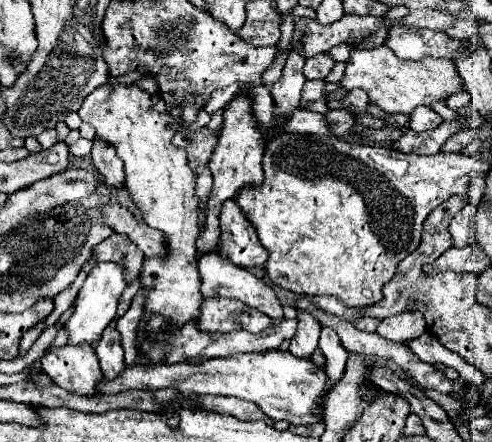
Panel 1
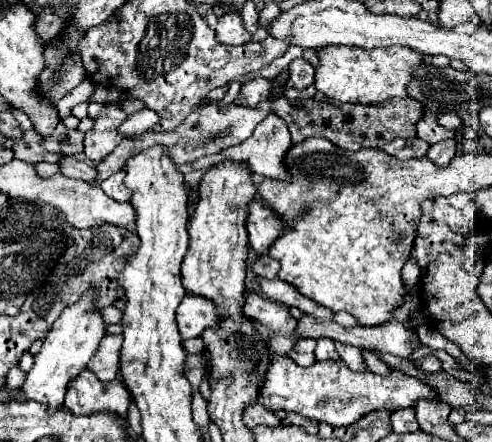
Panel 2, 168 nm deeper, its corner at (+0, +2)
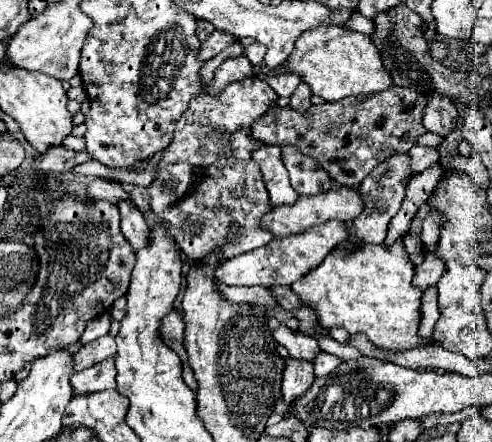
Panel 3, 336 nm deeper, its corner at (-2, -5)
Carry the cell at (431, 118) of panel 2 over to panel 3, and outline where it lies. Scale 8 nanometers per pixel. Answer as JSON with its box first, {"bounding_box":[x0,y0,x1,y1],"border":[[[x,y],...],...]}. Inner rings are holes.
{"bounding_box":[407,146,439,176],"border":[[[415,146],[407,154],[411,158],[411,172],[413,172],[413,176],[417,172],[423,172],[425,168],[429,168],[429,164],[437,164],[439,162],[439,152],[435,148]]]}

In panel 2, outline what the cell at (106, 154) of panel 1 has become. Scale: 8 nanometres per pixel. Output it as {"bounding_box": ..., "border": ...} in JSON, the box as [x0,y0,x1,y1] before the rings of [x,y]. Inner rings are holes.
{"bounding_box":[101,169,129,201],"border":[[[121,169],[119,173],[115,173],[115,175],[111,175],[107,181],[103,181],[103,183],[101,183],[101,189],[103,189],[109,197],[113,197],[115,201],[129,201],[129,191],[127,191],[127,187],[123,185],[123,179],[125,179],[125,169]]]}

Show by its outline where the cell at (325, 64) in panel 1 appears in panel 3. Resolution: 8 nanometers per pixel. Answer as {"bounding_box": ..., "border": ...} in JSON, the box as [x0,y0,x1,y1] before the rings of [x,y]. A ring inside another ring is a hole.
{"bounding_box":[289,84,311,112],"border":[[[305,84],[297,86],[297,90],[291,96],[289,108],[293,108],[295,112],[307,112],[311,108],[311,90],[305,88]]]}

